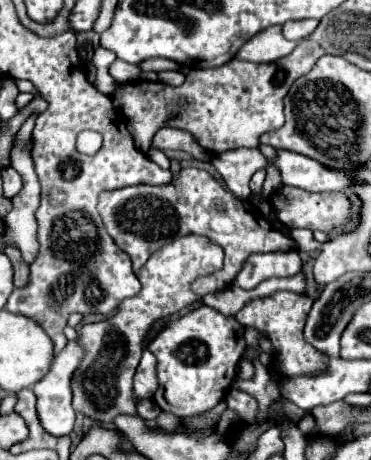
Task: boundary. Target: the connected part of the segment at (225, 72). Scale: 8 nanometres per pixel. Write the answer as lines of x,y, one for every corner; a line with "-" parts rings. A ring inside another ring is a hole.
304,39
300,45
294,47
292,53
272,63
250,63
250,61
230,59
226,65
220,65
220,67
194,69
186,75
186,81
180,87
172,87
162,81
124,83
124,85
118,85
112,101
114,101
114,107
120,109
122,115
126,117
126,127
132,133
134,143
142,153
150,149
150,141
154,133
162,127
176,127
176,129
188,131
190,135
196,137
200,147
204,147
210,153
224,153
238,147
258,147
260,135
284,125
284,97
290,85
300,75
306,75
324,53
326,53
324,47
320,47
316,41

